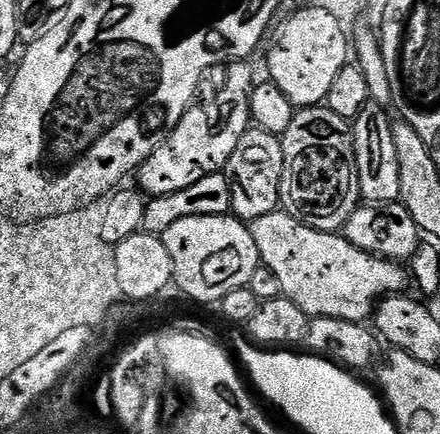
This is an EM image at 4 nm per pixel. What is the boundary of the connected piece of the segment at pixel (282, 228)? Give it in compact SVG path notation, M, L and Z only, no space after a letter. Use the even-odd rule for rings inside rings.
M276 211L269 215L261 215L261 219L250 222L251 234L253 235L253 243L257 243L257 251L259 252L259 260L265 267L269 267L269 271L273 271L273 275L277 275L278 281L281 283L281 291L283 296L288 297L293 303L297 303L297 307L301 307L301 311L305 311L308 318L328 317L329 319L345 319L346 321L366 322L368 318L375 312L376 305L383 300L384 297L399 295L404 292L403 289L409 285L409 273L406 268L398 261L391 261L388 257L377 257L373 253L367 253L364 249L353 247L353 243L349 243L346 237L339 233L326 233L325 231L317 231L313 227L309 227L305 223L301 223L297 219L293 219L288 213Z

